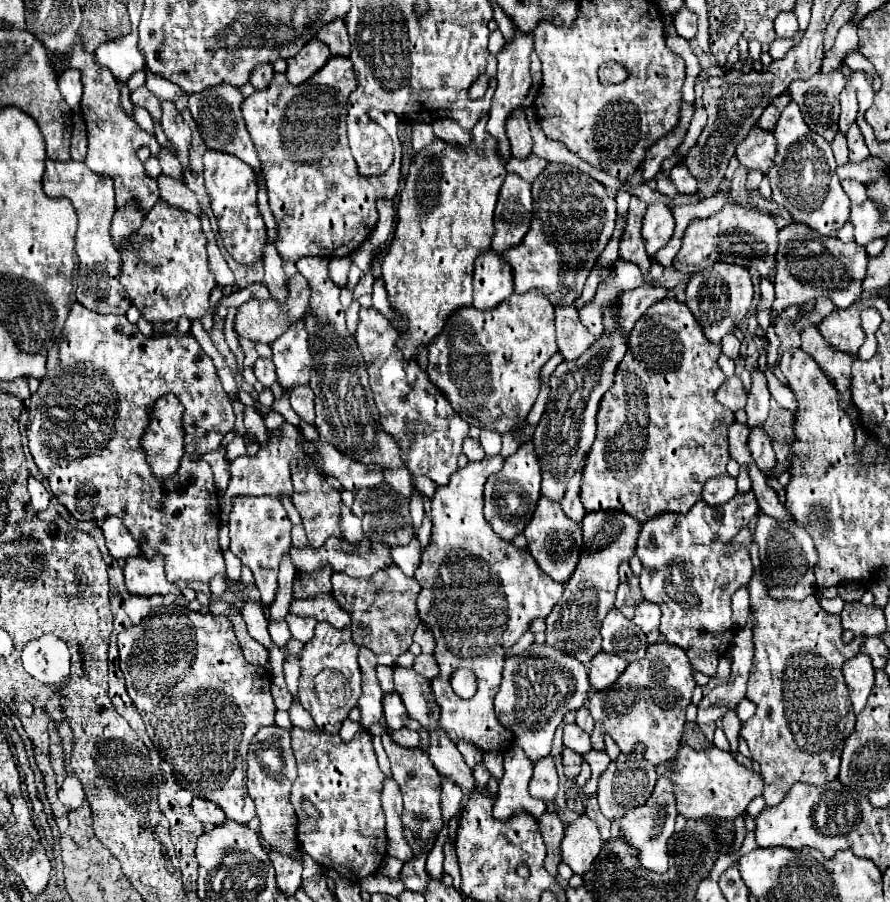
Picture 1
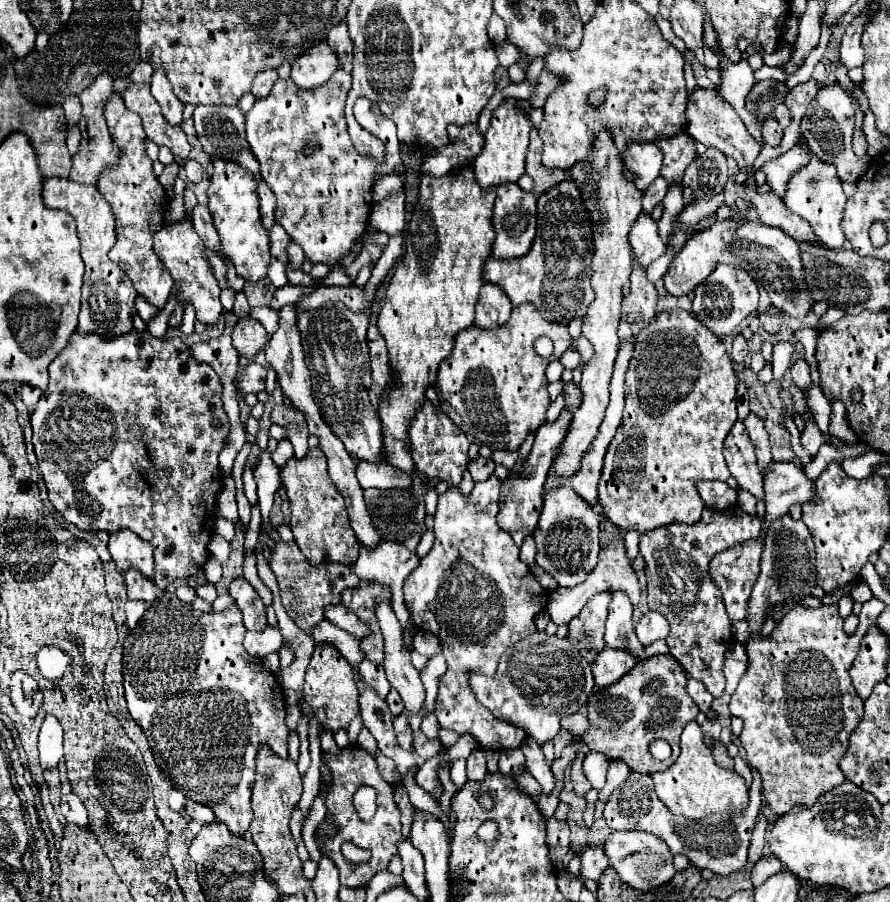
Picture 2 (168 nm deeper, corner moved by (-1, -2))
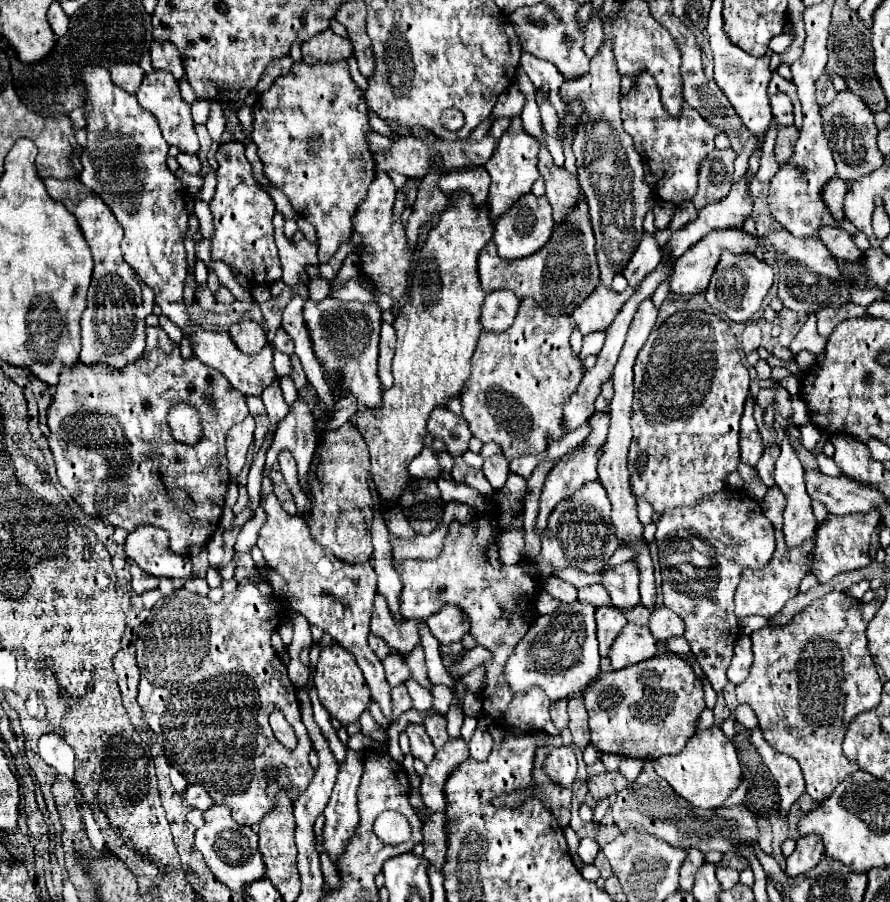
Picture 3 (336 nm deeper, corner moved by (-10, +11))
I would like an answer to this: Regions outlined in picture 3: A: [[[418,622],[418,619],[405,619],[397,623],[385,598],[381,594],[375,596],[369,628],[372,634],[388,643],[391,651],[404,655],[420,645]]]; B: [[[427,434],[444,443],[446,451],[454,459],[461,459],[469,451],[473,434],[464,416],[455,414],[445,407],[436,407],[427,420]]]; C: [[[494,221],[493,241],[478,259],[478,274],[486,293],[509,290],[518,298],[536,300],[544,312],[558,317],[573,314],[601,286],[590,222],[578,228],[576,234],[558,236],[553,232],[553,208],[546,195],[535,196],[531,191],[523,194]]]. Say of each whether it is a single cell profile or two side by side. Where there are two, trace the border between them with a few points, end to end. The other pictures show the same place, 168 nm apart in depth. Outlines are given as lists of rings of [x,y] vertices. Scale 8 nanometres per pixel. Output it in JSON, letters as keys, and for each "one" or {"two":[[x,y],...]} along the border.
{"A":"one","B":"one","C":{"two":[[553,232],[547,242],[537,251],[512,259],[504,258],[496,250],[493,240]]}}

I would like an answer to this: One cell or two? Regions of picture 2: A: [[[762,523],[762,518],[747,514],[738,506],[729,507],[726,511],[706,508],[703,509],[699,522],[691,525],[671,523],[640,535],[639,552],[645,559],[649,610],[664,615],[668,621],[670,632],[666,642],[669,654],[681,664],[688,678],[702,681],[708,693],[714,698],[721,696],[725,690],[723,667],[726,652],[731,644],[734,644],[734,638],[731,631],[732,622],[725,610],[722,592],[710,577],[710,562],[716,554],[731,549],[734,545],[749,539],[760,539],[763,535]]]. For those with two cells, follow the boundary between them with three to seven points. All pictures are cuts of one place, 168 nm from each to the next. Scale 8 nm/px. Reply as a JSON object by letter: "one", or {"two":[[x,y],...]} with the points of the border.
{"A":"one"}

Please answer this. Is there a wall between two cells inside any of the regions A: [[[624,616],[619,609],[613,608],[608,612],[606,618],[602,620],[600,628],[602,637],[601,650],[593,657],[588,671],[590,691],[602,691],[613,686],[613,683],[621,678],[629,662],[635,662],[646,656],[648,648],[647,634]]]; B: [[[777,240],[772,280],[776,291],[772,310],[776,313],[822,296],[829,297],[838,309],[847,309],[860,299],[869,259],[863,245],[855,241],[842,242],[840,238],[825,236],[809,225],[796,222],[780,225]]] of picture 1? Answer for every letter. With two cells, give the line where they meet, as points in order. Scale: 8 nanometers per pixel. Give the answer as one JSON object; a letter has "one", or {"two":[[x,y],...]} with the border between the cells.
{"A":{"two":[[601,650],[621,656],[628,662]]},"B":"one"}

